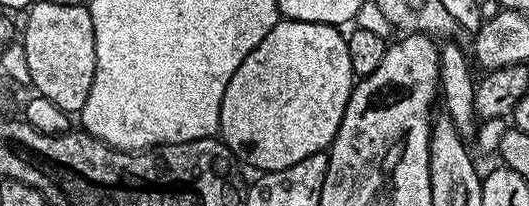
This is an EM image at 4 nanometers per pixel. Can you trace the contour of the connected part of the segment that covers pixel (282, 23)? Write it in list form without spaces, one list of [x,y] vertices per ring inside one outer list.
[[[280,19],[273,27],[273,31],[269,31],[269,35],[265,35],[265,39],[261,39],[259,46],[241,63],[241,67],[237,67],[233,79],[229,79],[229,87],[225,87],[225,99],[221,103],[221,115],[219,116],[221,139],[231,149],[231,154],[244,166],[252,165],[253,168],[259,169],[258,171],[293,167],[293,163],[301,163],[301,159],[305,159],[309,155],[330,150],[331,143],[335,140],[337,131],[341,127],[341,119],[345,115],[345,107],[349,103],[349,95],[355,87],[356,80],[353,63],[349,63],[349,47],[346,36],[336,26],[322,25],[312,21]]]

